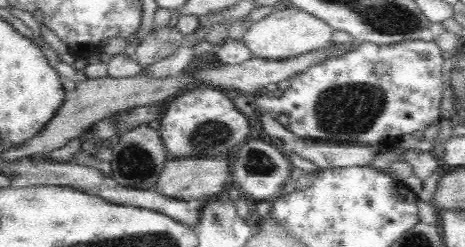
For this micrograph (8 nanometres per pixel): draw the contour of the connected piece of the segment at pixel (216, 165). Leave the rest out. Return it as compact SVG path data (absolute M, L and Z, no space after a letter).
M226 156L222 158L174 158L167 159L154 181L154 189L168 197L183 200L204 200L218 191L228 190L230 181L230 165Z

